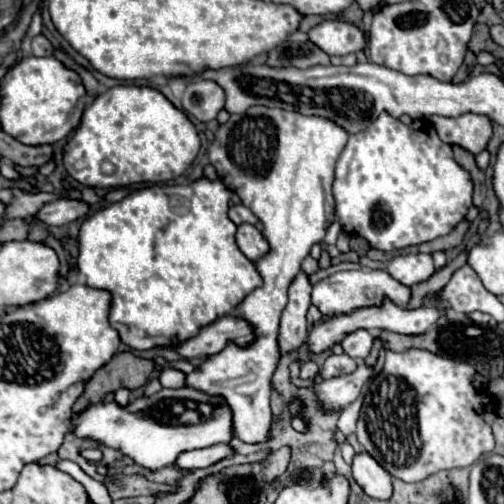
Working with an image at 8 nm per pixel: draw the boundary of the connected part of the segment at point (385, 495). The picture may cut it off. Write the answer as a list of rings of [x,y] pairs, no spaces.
[[[367,452],[355,456],[353,478],[373,500],[389,500],[393,496],[391,476]]]

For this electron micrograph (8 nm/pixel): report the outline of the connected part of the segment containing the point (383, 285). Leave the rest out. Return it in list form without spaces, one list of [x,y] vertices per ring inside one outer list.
[[[355,270],[355,272],[337,272],[319,284],[313,286],[311,302],[321,310],[325,316],[333,314],[349,314],[349,310],[359,310],[361,306],[381,306],[381,298],[389,298],[391,302],[397,302],[397,306],[407,306],[411,300],[411,288],[401,286],[395,278],[389,278],[385,270]]]

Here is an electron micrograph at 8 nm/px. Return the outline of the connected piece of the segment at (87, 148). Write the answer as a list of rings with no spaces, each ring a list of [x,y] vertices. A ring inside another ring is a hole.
[[[115,86],[115,88],[109,88],[107,92],[103,92],[101,96],[97,96],[95,102],[85,108],[79,128],[73,132],[71,140],[69,140],[67,146],[65,146],[63,164],[65,164],[65,168],[67,168],[67,172],[69,172],[69,176],[71,176],[73,180],[77,180],[77,182],[83,184],[83,186],[91,186],[91,188],[125,188],[125,186],[131,186],[131,184],[159,184],[159,182],[169,182],[169,180],[181,176],[181,174],[191,166],[191,162],[195,160],[199,148],[201,148],[201,138],[199,138],[195,126],[191,124],[191,120],[189,120],[179,108],[175,108],[159,90],[153,90],[153,88],[147,88],[147,86]],[[103,162],[111,162],[111,164],[115,166],[115,170],[113,170],[111,174],[105,174],[105,172],[101,170]]]

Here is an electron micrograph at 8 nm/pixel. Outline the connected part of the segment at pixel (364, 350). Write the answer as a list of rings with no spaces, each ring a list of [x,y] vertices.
[[[355,330],[353,334],[347,334],[343,338],[341,346],[351,358],[365,360],[373,348],[373,334],[369,330]]]

